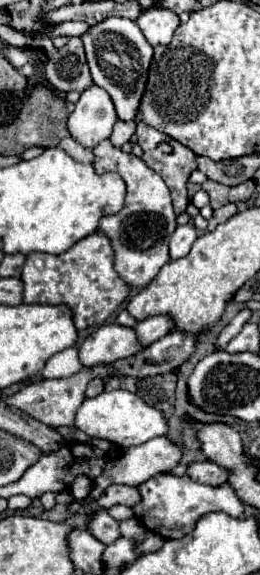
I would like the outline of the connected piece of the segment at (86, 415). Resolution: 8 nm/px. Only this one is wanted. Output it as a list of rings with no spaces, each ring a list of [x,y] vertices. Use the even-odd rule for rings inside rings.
[[[102,391],[96,397],[84,399],[76,413],[76,429],[84,431],[92,439],[108,439],[122,449],[142,445],[152,437],[168,433],[168,423],[156,407],[150,407],[138,395],[130,391]]]

